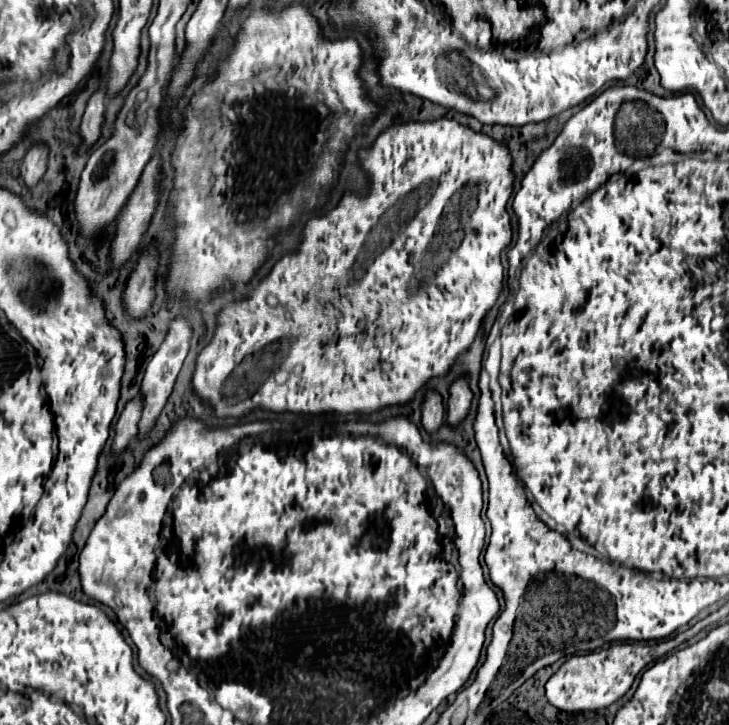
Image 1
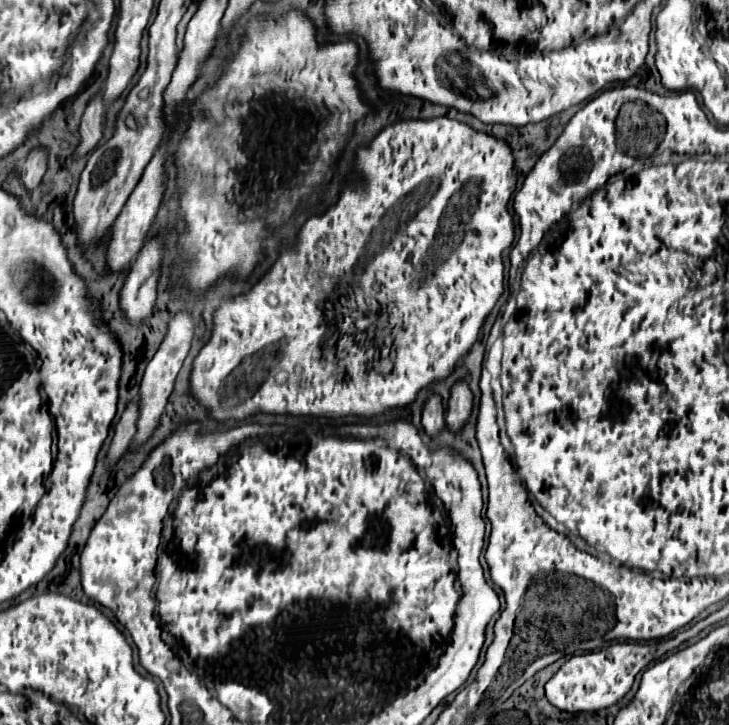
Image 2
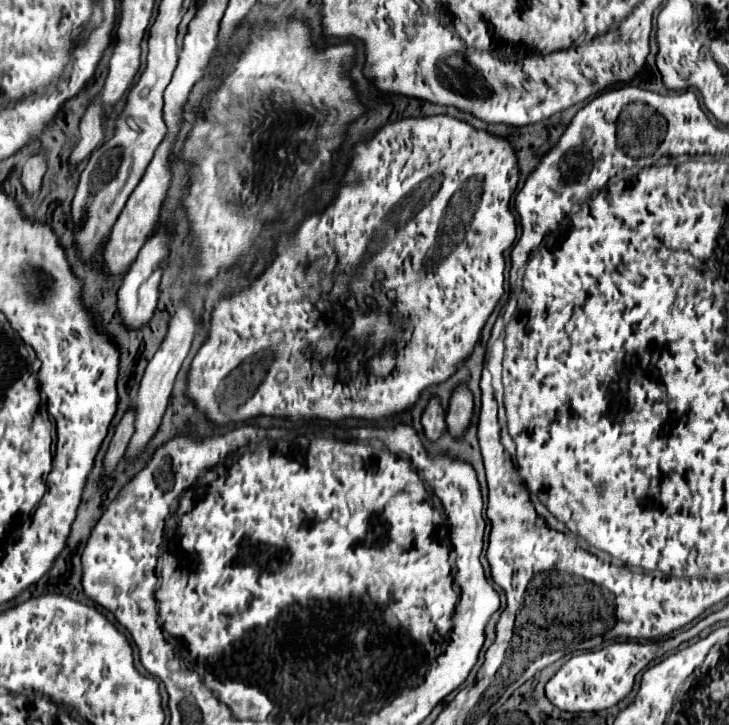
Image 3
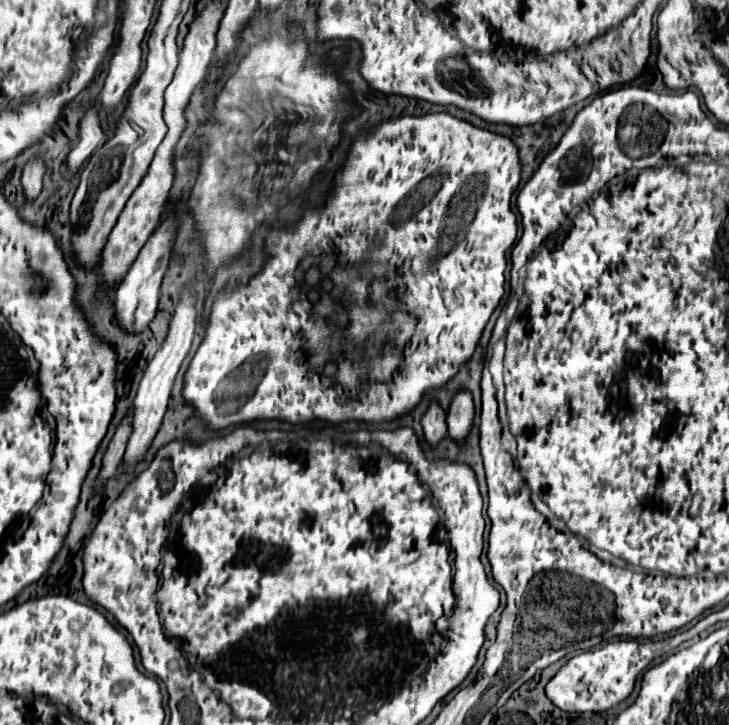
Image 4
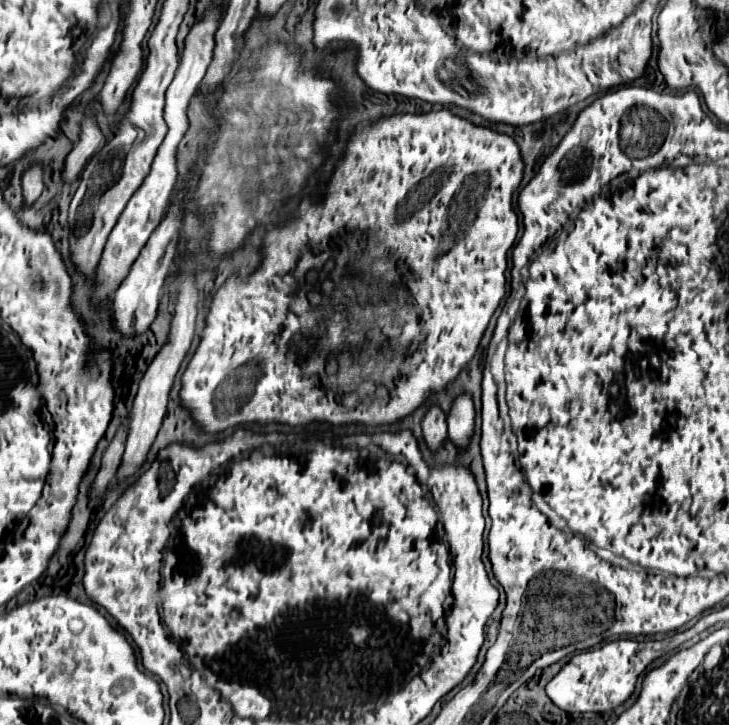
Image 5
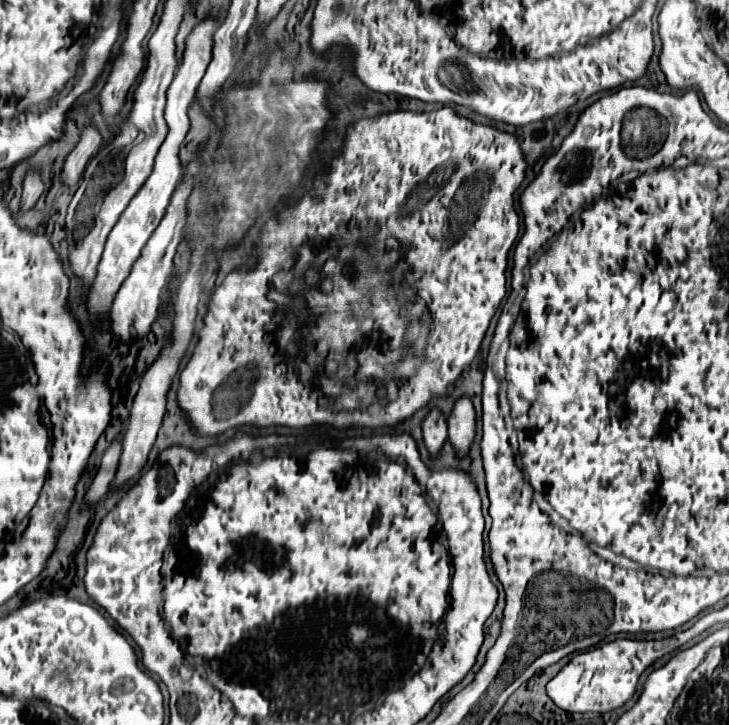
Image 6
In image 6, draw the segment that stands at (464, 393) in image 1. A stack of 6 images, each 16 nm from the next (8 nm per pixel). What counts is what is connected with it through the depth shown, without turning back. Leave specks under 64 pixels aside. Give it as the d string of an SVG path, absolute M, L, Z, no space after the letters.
M460 396L448 416L448 440L454 444L456 454L464 456L472 444L476 432L476 414L472 400L468 396Z

